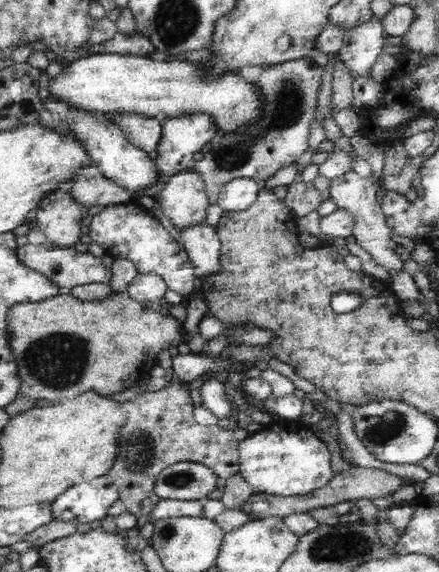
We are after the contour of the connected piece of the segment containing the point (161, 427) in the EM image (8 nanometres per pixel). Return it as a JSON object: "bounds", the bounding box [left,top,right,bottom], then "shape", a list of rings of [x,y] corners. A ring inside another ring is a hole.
{"bounds":[107,383,239,529],"shape":[[[172,383],[160,391],[144,393],[123,403],[126,413],[122,413],[123,424],[119,427],[115,439],[115,443],[117,443],[115,463],[107,475],[118,486],[119,499],[127,505],[127,511],[138,518],[137,527],[140,529],[149,521],[148,515],[154,509],[155,502],[161,500],[155,497],[153,487],[157,483],[158,475],[166,467],[182,461],[193,462],[210,467],[210,470],[214,471],[218,478],[225,480],[239,473],[239,441],[234,437],[234,426],[227,428],[220,428],[217,425],[201,426],[193,418],[194,403],[190,393],[189,386],[182,383]]]}

